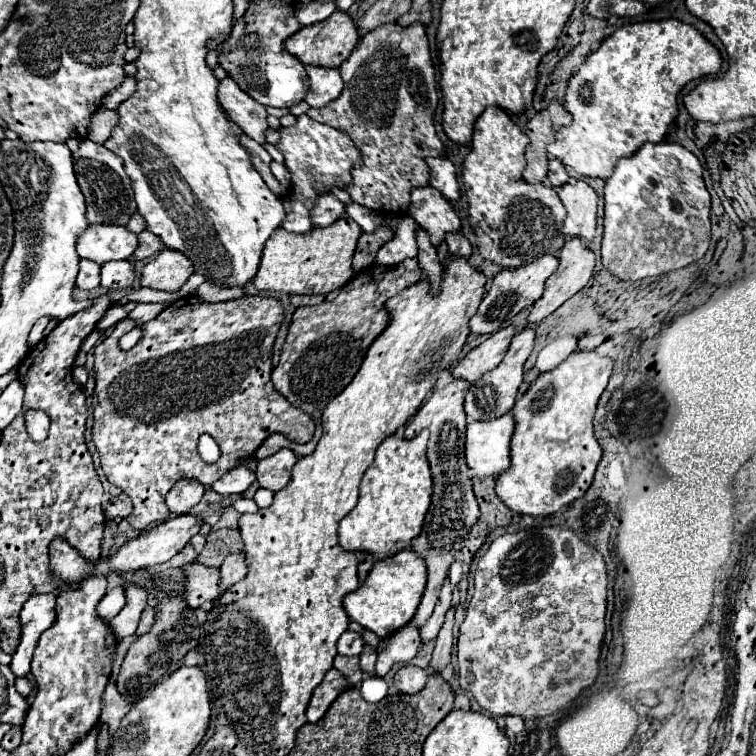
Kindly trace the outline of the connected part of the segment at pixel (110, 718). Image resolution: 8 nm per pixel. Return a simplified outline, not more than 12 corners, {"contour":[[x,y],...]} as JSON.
{"contour":[[116,683],[106,687],[100,721],[110,733],[120,727],[132,703],[118,693]]}

